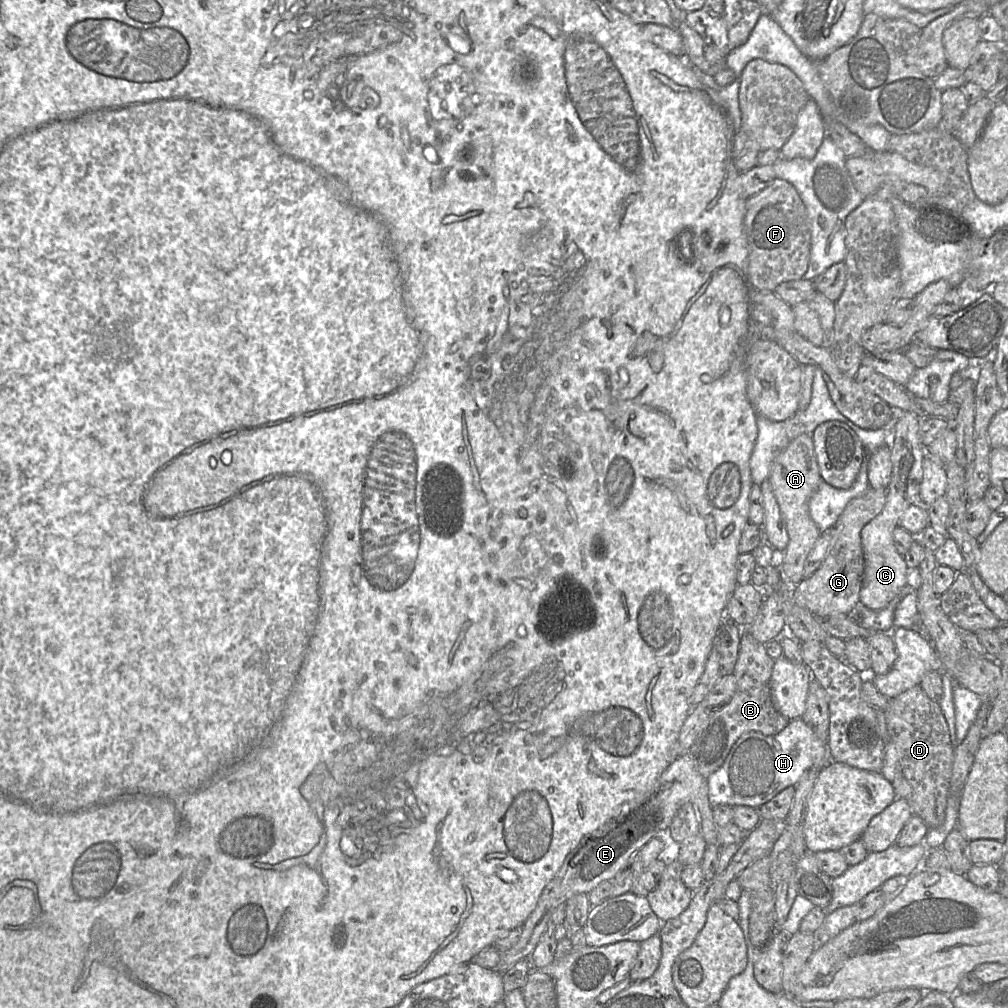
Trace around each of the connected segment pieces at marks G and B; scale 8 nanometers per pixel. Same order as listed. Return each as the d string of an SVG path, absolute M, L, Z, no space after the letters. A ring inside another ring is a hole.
M869 488L848 502L833 526L831 544L820 568L792 588L793 601L799 607L807 609L813 616L824 617L838 612L848 615L860 602L865 569L861 530L881 513L886 495L887 489Z
M745 629L740 639L739 655L732 674L737 684L729 703L713 712L706 728L690 748L698 772L706 779L724 763L730 749L738 738L749 731L757 731L766 736L781 732L790 720L774 707L770 695L770 678L775 660L771 658L763 643L757 641Z

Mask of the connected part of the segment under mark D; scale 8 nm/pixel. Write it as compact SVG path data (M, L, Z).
M916 685L890 699L885 720L889 740L898 753L902 773L912 787L912 795L907 802L913 814L920 816L929 830L940 827L946 816L954 752L940 705L932 701L920 685Z

